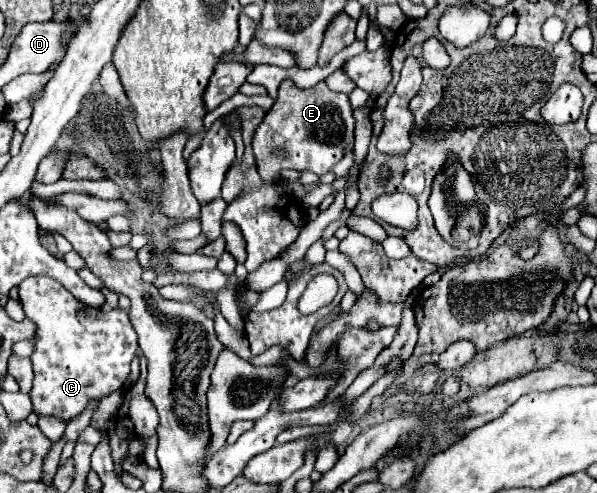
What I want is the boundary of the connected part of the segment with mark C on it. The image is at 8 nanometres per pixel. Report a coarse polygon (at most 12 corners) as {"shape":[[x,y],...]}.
{"shape":[[22,280],[38,326],[38,416],[72,420],[124,386],[138,350],[126,312]]}

